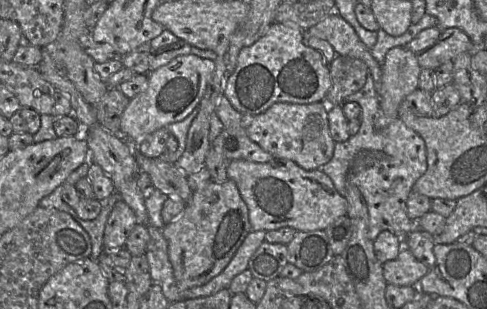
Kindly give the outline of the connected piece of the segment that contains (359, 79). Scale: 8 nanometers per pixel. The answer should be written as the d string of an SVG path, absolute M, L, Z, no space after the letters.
M338 56L329 64L331 88L325 99L331 105L343 105L345 98L362 89L366 82L368 67L360 59Z

